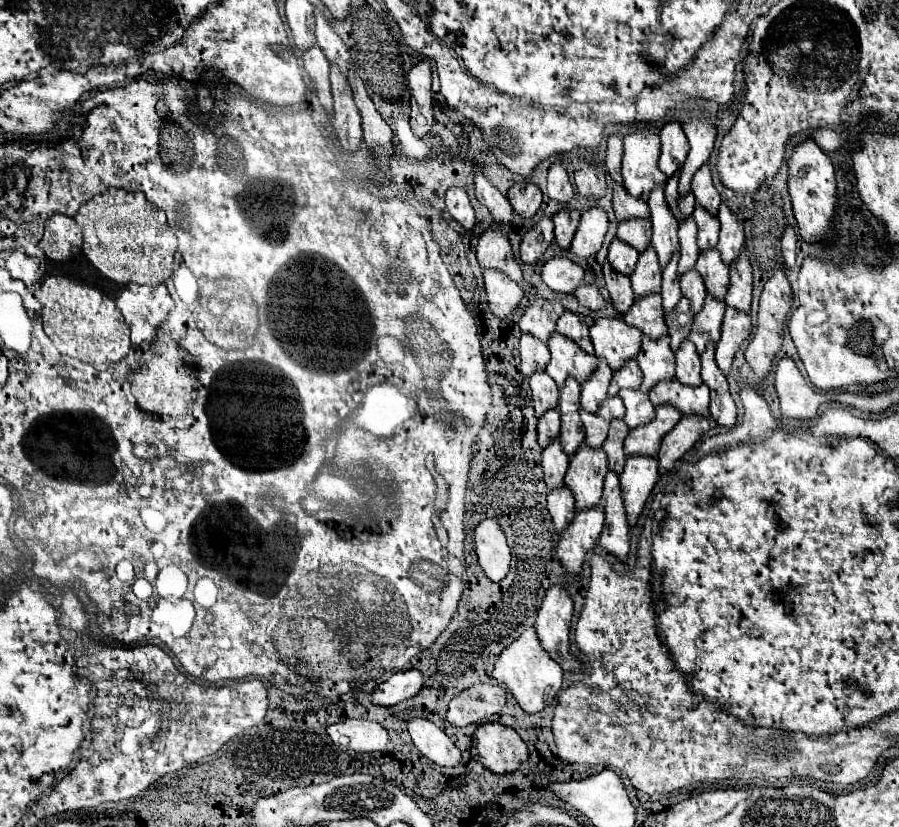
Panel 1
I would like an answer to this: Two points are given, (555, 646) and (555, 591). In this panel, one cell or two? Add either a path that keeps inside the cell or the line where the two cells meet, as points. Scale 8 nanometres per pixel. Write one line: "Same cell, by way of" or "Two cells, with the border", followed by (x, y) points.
Same cell, by way of (554, 619)

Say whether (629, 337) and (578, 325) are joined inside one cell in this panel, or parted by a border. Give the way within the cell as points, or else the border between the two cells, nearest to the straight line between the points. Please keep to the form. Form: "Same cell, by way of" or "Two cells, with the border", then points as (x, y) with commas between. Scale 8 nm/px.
Two cells, with the border (595, 321), (591, 325), (591, 328), (589, 329), (590, 340), (594, 345), (595, 355)

